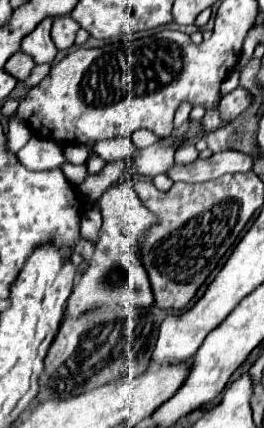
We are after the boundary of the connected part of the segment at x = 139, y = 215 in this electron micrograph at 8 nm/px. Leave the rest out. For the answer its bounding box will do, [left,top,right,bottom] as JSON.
[65,181,155,319]

